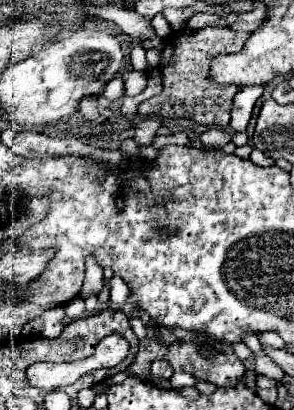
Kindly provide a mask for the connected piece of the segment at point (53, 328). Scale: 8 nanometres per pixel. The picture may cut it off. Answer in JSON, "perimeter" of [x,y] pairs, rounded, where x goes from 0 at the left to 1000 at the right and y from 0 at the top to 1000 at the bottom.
{"perimeter":[[[194,746],[146,761],[139,771],[105,780],[116,817],[129,822],[190,824],[218,802],[221,759],[214,746]]]}

